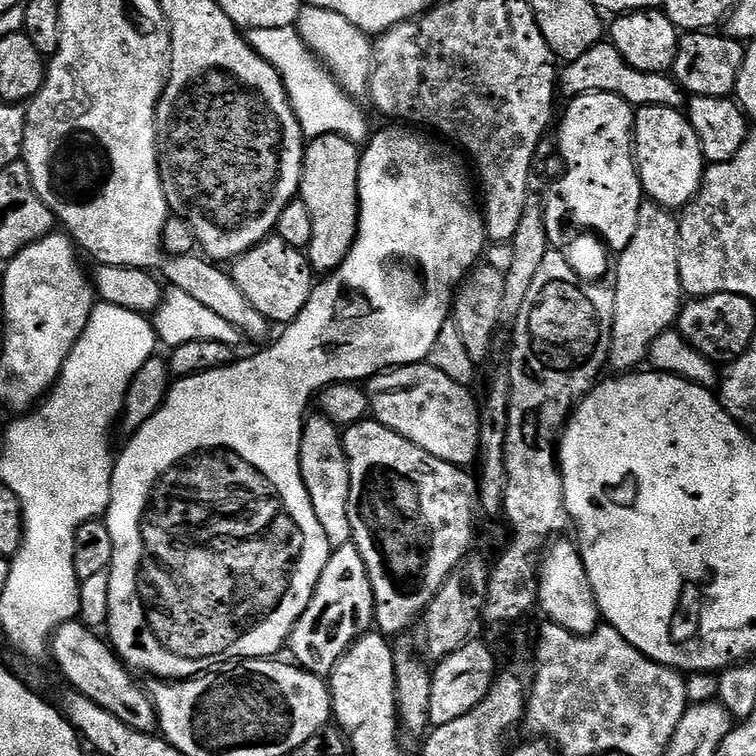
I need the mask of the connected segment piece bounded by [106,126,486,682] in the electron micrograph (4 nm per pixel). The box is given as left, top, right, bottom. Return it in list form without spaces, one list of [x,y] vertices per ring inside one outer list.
[[[408,126],[388,127],[392,128],[382,129],[377,136],[375,133],[375,135],[367,141],[360,158],[360,173],[358,174],[358,190],[360,191],[360,229],[356,235],[354,246],[350,250],[350,254],[346,254],[342,266],[338,266],[332,272],[327,273],[327,275],[321,279],[324,281],[322,281],[321,284],[319,281],[319,283],[313,287],[310,298],[302,310],[302,314],[298,314],[298,318],[293,320],[291,324],[287,325],[287,327],[281,331],[284,333],[282,333],[276,341],[273,339],[271,343],[264,346],[269,346],[269,348],[264,348],[261,352],[256,352],[253,356],[246,357],[245,360],[237,359],[235,362],[227,364],[225,368],[215,368],[214,370],[203,372],[197,376],[187,376],[185,380],[176,380],[175,383],[167,389],[164,403],[160,405],[159,410],[155,412],[143,426],[135,429],[135,431],[131,433],[132,441],[130,441],[121,452],[119,449],[118,455],[115,457],[114,467],[112,469],[112,500],[108,503],[108,511],[106,513],[106,523],[110,530],[110,538],[114,542],[114,558],[112,559],[111,569],[108,572],[108,577],[110,578],[110,614],[108,615],[108,623],[106,625],[106,636],[116,655],[124,661],[129,669],[135,670],[137,673],[139,673],[138,671],[149,672],[150,675],[156,676],[152,678],[159,678],[164,682],[191,680],[193,676],[199,676],[201,672],[215,669],[217,666],[223,666],[229,662],[235,661],[237,658],[242,660],[259,660],[261,658],[275,657],[277,653],[279,653],[276,651],[278,651],[280,647],[282,649],[285,647],[286,641],[292,637],[292,628],[298,622],[298,618],[302,618],[302,614],[306,614],[306,606],[310,606],[310,598],[322,578],[322,570],[326,570],[326,562],[332,557],[334,551],[332,543],[328,541],[326,534],[322,530],[322,526],[318,523],[318,514],[314,514],[314,506],[310,502],[310,494],[302,482],[302,474],[300,473],[300,439],[304,433],[306,413],[309,411],[309,409],[307,410],[308,403],[310,403],[311,400],[313,403],[314,394],[319,393],[330,384],[367,382],[371,380],[372,377],[379,376],[380,373],[387,372],[393,368],[404,368],[408,364],[425,363],[425,361],[431,357],[432,351],[434,350],[434,342],[438,342],[438,334],[442,330],[442,326],[449,323],[450,313],[454,308],[454,297],[458,291],[458,285],[473,268],[481,263],[482,257],[480,257],[480,255],[484,252],[484,244],[486,245],[484,217],[481,209],[478,207],[478,196],[474,191],[473,181],[472,184],[468,181],[469,169],[466,167],[465,161],[461,159],[455,151],[452,151],[452,153],[447,152],[444,148],[439,148],[439,146],[431,140],[433,137],[425,134],[423,131],[413,130]]]

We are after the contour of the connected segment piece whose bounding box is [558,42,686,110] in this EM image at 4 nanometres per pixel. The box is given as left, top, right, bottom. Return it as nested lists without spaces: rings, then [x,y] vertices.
[[[611,42],[595,44],[582,58],[567,61],[558,76],[558,88],[565,97],[581,96],[587,92],[605,92],[622,98],[633,106],[645,108],[683,109],[686,104],[686,93],[671,75],[662,72],[643,72],[634,70]]]

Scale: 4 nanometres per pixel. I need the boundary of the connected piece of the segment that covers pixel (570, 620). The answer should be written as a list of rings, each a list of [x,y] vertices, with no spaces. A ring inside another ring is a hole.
[[[556,538],[540,556],[536,598],[539,611],[544,611],[549,621],[579,636],[585,636],[601,627],[602,617],[590,578],[586,578],[586,566],[580,557],[580,549],[571,539]]]

